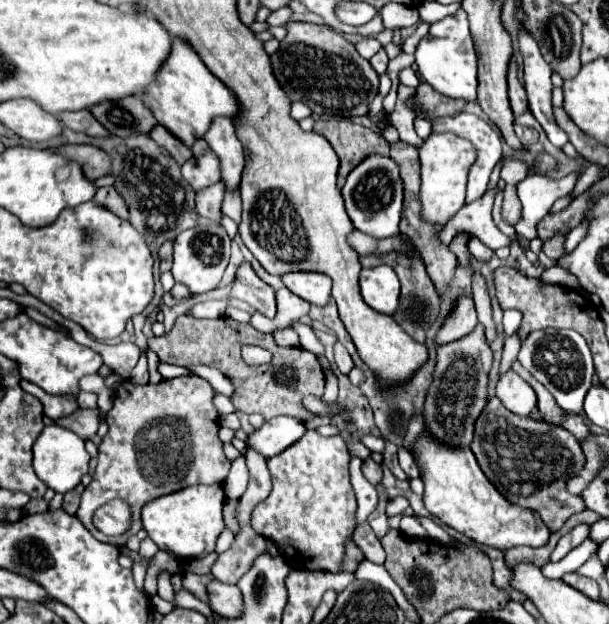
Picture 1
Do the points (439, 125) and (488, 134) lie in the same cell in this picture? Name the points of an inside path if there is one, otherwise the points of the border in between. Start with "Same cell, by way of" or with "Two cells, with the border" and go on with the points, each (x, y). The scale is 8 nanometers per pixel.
Same cell, by way of (465, 130)

